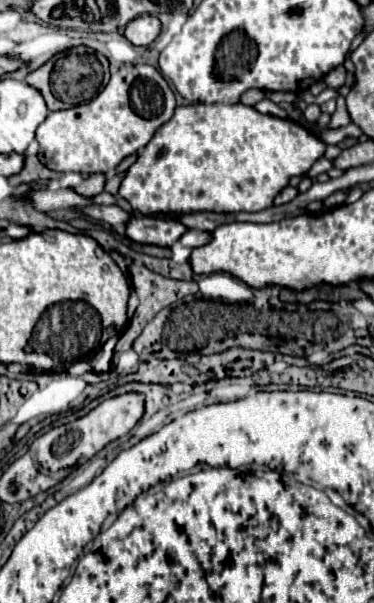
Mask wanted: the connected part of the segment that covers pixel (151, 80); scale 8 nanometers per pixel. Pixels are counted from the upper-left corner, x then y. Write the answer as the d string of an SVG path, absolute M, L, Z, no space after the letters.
M122 66L92 102L46 116L36 130L36 140L40 142L38 158L54 172L106 174L126 156L144 148L154 132L172 118L174 108L174 92L154 66Z

